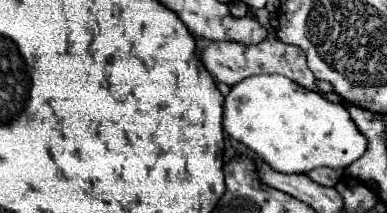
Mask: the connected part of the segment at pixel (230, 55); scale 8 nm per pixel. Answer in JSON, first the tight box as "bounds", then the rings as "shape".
{"bounds":[201,39,318,92],"shape":[[[265,39],[259,45],[239,45],[239,43],[209,43],[209,47],[203,51],[201,57],[203,65],[207,71],[217,79],[227,85],[235,85],[251,75],[285,75],[287,79],[303,85],[305,89],[318,92],[315,85],[315,75],[307,67],[305,61],[305,51],[297,49],[295,45],[285,45],[279,39]]]}

